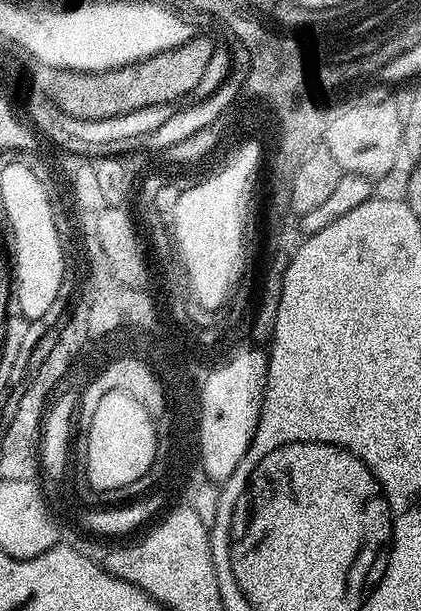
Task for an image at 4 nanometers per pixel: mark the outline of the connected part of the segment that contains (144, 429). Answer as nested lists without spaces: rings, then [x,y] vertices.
[[[102,391],[101,397],[95,400],[95,414],[88,417],[89,437],[83,440],[83,457],[85,459],[85,479],[92,491],[106,492],[116,490],[143,478],[156,456],[156,430],[153,419],[130,396],[116,396],[116,391]]]

